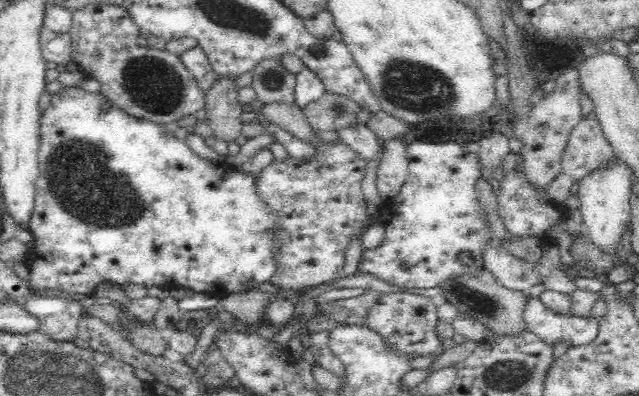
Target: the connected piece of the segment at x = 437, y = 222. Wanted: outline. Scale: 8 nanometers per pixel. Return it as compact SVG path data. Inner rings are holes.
M414 140L414 142L407 144L405 155L407 158L407 177L404 184L399 188L399 191L388 200L390 202L390 208L392 208L392 218L390 218L388 222L384 222L384 241L377 248L362 251L357 272L360 272L360 274L372 274L372 276L376 276L376 278L380 278L382 282L386 282L386 284L392 286L421 289L437 287L442 280L454 278L456 274L476 274L478 270L483 268L484 261L482 261L482 256L484 256L484 246L486 246L486 242L490 240L490 237L493 236L488 221L481 218L482 206L478 199L478 191L476 191L475 185L476 180L482 177L477 154L468 152L464 146L460 146L460 144L456 144L456 142L434 143ZM460 254L468 254L472 260L470 260L468 264L462 264L462 262L460 262Z

